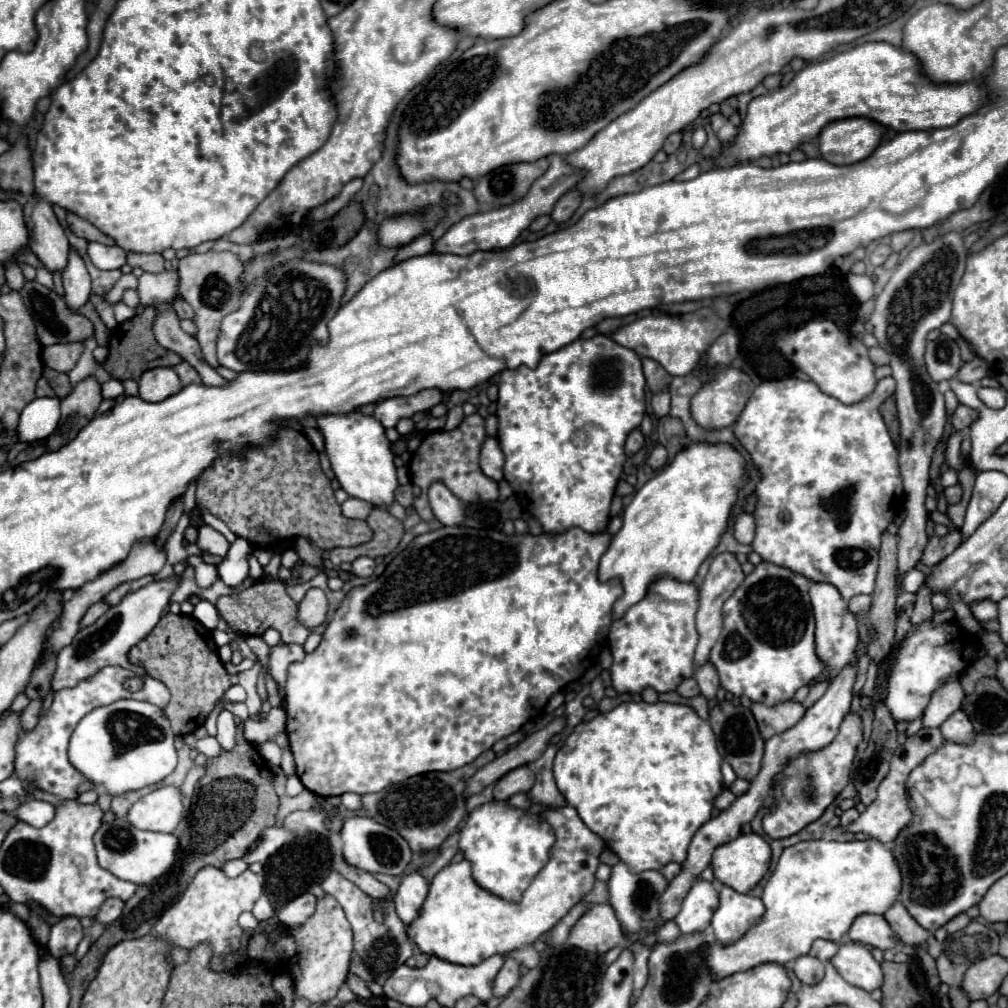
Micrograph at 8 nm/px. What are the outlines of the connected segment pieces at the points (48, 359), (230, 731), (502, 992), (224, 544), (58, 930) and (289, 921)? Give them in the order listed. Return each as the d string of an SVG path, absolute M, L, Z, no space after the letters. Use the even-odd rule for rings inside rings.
M56 344L56 346L46 346L42 350L42 360L48 368L58 370L58 372L70 372L74 364L78 362L82 354L82 344Z
M222 710L218 716L218 734L216 740L224 750L232 750L236 744L236 724L234 724L234 714L228 710Z
M506 958L504 966L500 968L500 972L494 978L494 986L492 986L494 996L504 998L518 984L518 980L520 980L520 964L512 958Z
M200 526L200 536L198 536L198 542L202 552L210 552L210 554L218 554L218 556L226 556L230 544L228 540L218 532L214 530L212 526Z
M68 916L50 928L50 938L46 946L54 958L62 958L66 954L74 954L82 938L84 938L84 930L80 920L74 916Z
M306 892L298 896L296 900L288 902L284 908L278 910L278 918L286 928L296 928L302 926L316 910L316 896Z

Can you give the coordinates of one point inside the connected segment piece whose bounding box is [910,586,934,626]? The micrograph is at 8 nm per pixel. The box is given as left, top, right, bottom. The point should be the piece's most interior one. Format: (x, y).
(922, 611)

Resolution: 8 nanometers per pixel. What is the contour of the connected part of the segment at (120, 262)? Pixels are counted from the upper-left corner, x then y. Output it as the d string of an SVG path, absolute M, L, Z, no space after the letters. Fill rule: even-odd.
M90 242L88 246L88 256L92 264L100 270L116 270L126 264L126 250L120 246L106 246L100 242Z

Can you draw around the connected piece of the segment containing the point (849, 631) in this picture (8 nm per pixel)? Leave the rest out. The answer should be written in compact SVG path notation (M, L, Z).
M812 582L810 584L810 602L816 616L816 652L824 666L830 670L830 680L854 660L856 644L858 644L858 626L854 614L848 610L840 592L826 582Z

